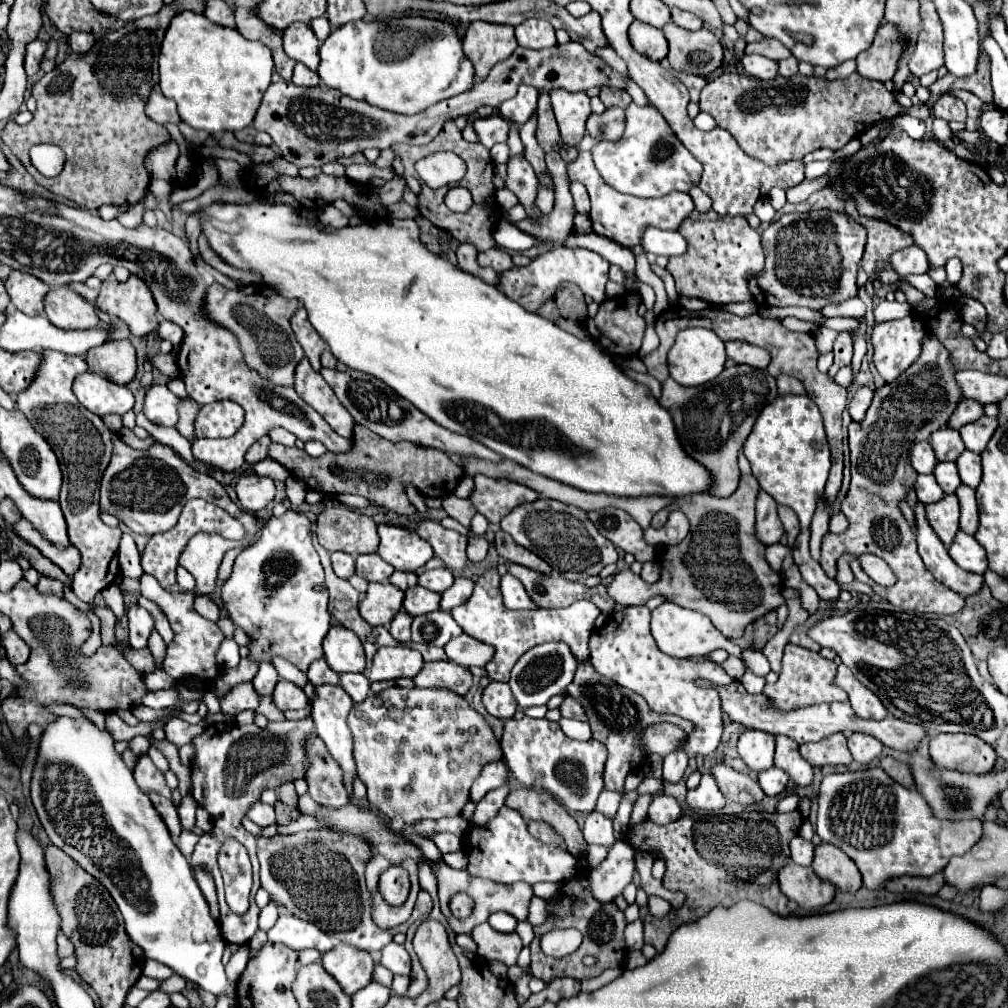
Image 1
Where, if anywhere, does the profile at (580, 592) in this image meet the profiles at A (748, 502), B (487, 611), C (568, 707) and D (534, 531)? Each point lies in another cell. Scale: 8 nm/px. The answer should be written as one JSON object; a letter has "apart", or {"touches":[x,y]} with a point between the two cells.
{"A":{"touches":[610,595]},"B":{"touches":[572,603]},"C":"apart","D":{"touches":[567,578]}}

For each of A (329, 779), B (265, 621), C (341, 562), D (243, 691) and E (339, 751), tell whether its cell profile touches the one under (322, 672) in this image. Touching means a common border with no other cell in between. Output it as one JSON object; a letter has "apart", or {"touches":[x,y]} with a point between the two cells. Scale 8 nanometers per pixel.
{"A":"apart","B":{"touches":[312,662]},"C":"apart","D":"apart","E":{"touches":[327,683]}}

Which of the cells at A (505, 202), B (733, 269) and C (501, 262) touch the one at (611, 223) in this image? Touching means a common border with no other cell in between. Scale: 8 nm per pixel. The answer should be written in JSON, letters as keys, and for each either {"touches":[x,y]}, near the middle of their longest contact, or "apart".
{"A":"apart","B":{"touches":[684,219]},"C":"apart"}

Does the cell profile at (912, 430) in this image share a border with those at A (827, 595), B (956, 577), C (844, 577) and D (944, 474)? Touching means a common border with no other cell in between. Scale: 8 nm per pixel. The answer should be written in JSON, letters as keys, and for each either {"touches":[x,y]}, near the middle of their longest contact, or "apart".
{"A":{"touches":[823,571]},"B":{"touches":[929,570]},"C":{"touches":[848,564]},"D":"apart"}

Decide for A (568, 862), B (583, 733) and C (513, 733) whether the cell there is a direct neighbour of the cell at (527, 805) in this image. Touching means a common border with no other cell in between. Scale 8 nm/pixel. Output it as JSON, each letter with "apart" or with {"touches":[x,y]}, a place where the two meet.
{"A":{"touches":[517,811]},"B":"apart","C":{"touches":[551,795]}}

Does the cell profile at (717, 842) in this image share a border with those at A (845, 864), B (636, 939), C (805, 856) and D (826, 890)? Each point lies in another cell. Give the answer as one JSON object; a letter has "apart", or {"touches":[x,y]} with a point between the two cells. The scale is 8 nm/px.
{"A":"apart","B":{"touches":[643,932]},"C":{"touches":[789,848]},"D":{"touches":[778,883]}}

